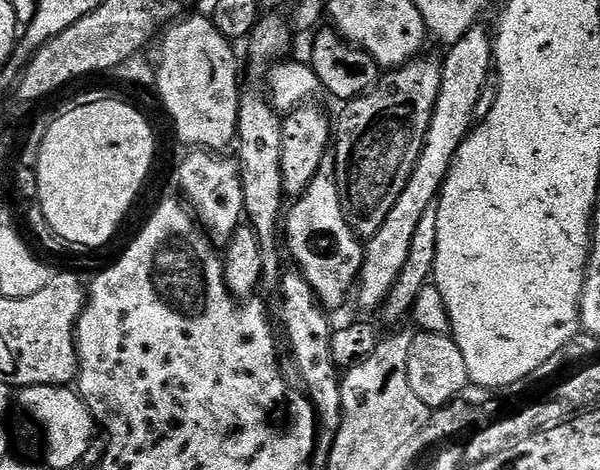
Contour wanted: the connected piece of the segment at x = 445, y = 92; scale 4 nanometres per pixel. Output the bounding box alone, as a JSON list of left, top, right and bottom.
[354,25,494,309]

